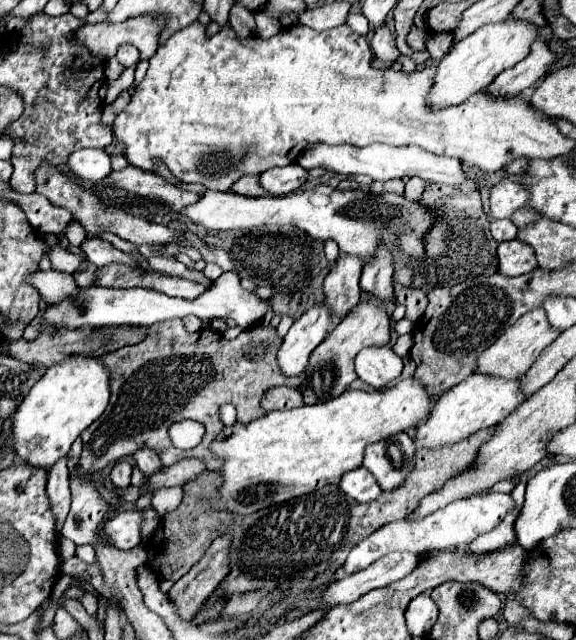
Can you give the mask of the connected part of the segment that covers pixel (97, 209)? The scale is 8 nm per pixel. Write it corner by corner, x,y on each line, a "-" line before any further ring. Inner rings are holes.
47,166
47,170
39,170
39,182
37,182
37,192
39,194
45,194
53,204
59,204
67,210
71,210
81,226
87,230
87,232
97,232
97,230
109,230
113,234
117,234
119,238
127,240
127,242
133,242
137,246
141,244
181,244
183,242
183,234
169,228
169,226
161,226
161,224
151,224
143,218
137,218
137,216
131,216
131,214
125,214
121,208
107,208
101,204
101,200
95,196
95,192
89,192
89,190
83,190
81,186
77,186
69,176
61,174
57,168
53,166

